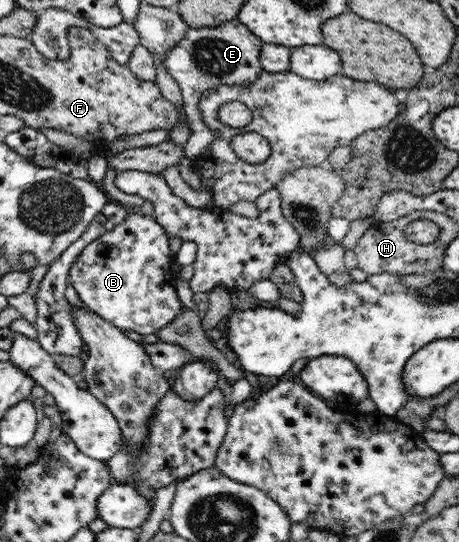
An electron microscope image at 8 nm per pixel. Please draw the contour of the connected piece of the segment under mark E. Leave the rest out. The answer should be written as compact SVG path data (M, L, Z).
M234 19L225 21L214 28L189 28L182 41L178 41L172 49L168 50L162 60L165 70L175 79L181 89L183 97L183 111L191 127L191 136L183 145L183 150L188 158L195 158L207 153L207 149L214 141L214 134L210 127L202 121L199 110L199 99L204 92L211 91L219 85L249 86L257 81L263 72L259 60L259 53L264 42L252 31L248 30L240 21Z

